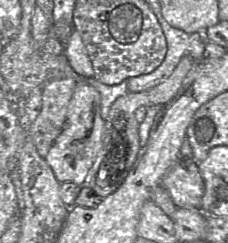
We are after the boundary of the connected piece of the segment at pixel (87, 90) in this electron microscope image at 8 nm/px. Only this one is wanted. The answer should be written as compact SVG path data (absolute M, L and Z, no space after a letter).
M77 82L63 129L44 157L59 183L71 182L79 187L85 186L88 172L102 147L104 124L99 93L87 82Z

